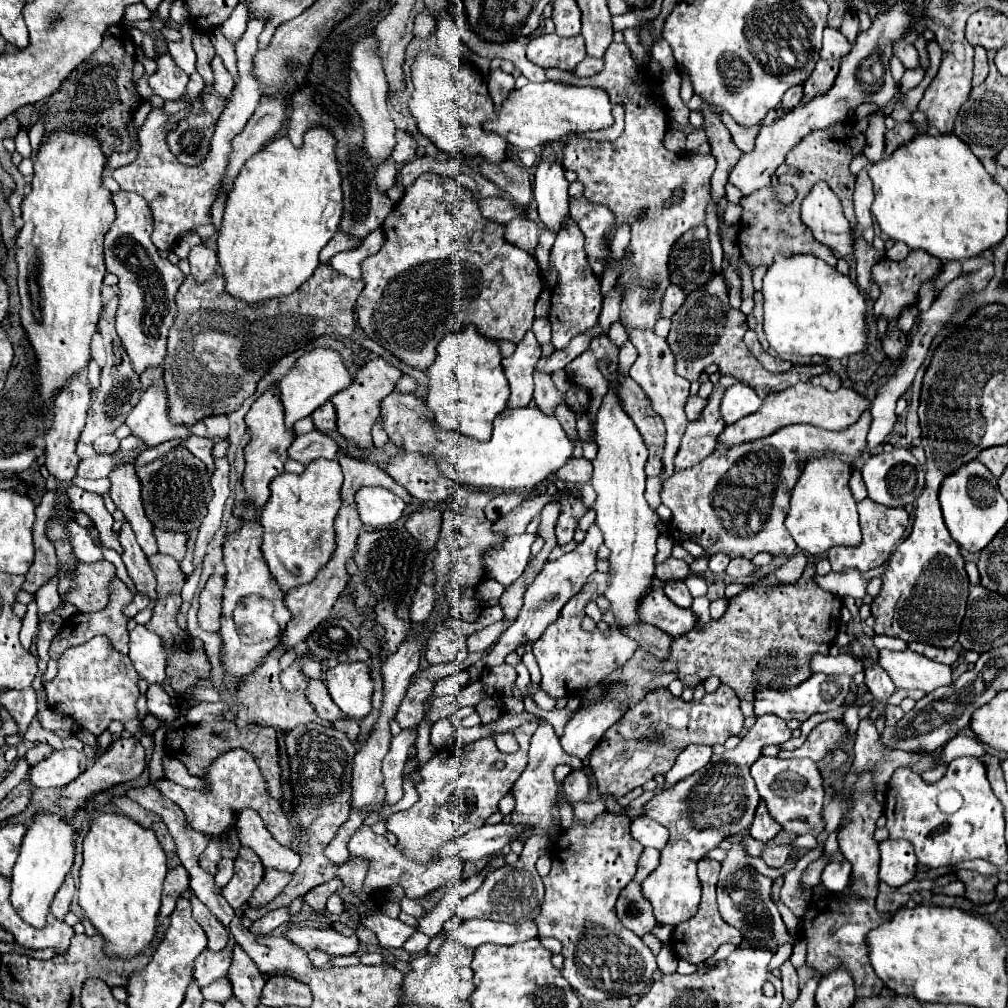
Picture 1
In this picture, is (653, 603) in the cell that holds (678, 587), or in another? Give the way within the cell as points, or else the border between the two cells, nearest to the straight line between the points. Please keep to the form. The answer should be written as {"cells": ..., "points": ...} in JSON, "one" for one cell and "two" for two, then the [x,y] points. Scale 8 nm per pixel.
{"cells":"two","points":[[663,589],[665,595],[674,604],[678,604],[684,608],[690,608]]}

